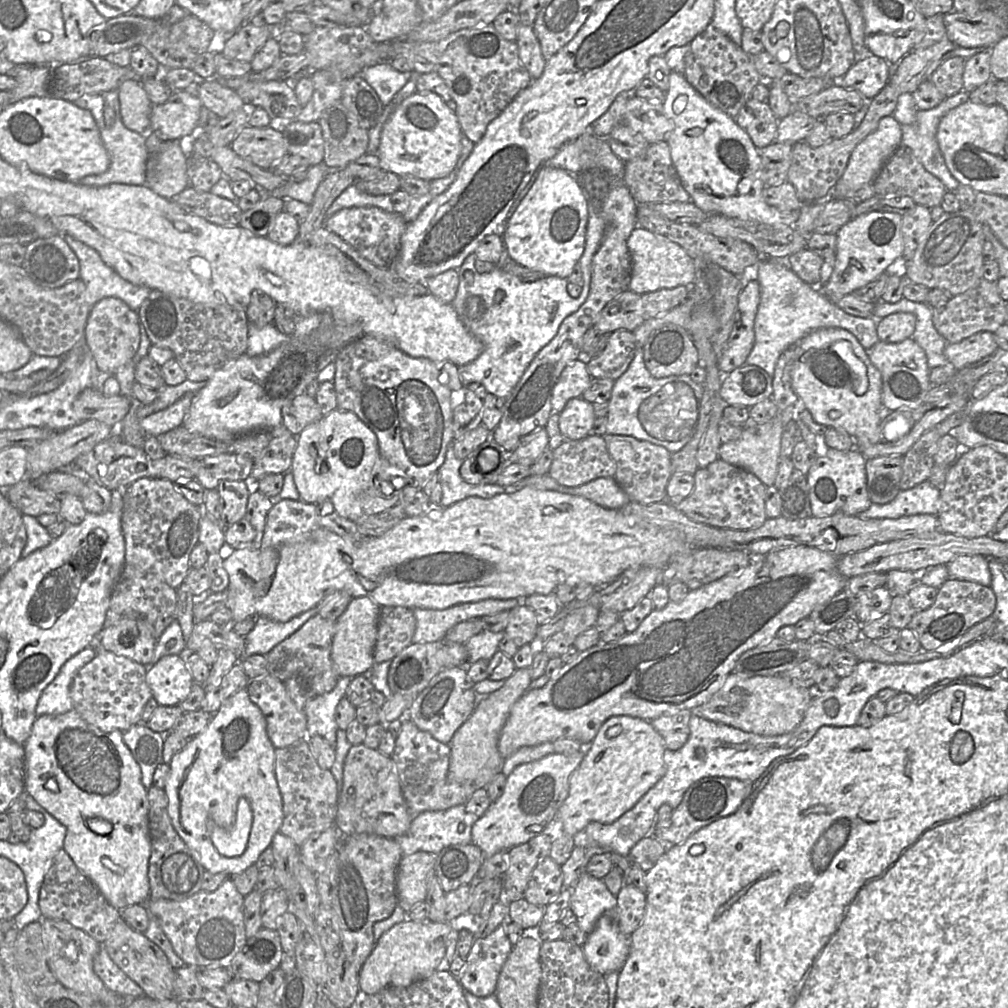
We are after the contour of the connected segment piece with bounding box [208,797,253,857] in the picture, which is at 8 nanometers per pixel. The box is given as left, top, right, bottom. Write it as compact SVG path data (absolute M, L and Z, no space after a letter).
M238 800L235 822L232 828L224 828L208 822L208 830L212 844L225 857L238 857L247 847L252 825L252 810L248 800Z

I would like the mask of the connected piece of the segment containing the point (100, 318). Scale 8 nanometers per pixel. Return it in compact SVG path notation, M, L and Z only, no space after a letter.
M102 298L90 308L84 329L84 341L91 352L99 372L103 375L113 375L119 367L131 360L138 350L140 342L140 321L137 311L132 310L119 298Z

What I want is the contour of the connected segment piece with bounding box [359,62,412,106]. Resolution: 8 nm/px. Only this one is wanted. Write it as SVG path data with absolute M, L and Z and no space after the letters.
M380 62L365 68L359 75L375 90L381 103L387 106L406 85L412 73L399 72L390 62Z

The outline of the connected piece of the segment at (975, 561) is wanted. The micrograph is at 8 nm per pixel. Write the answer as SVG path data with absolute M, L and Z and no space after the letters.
M960 555L947 564L949 578L991 586L989 561L983 555Z

